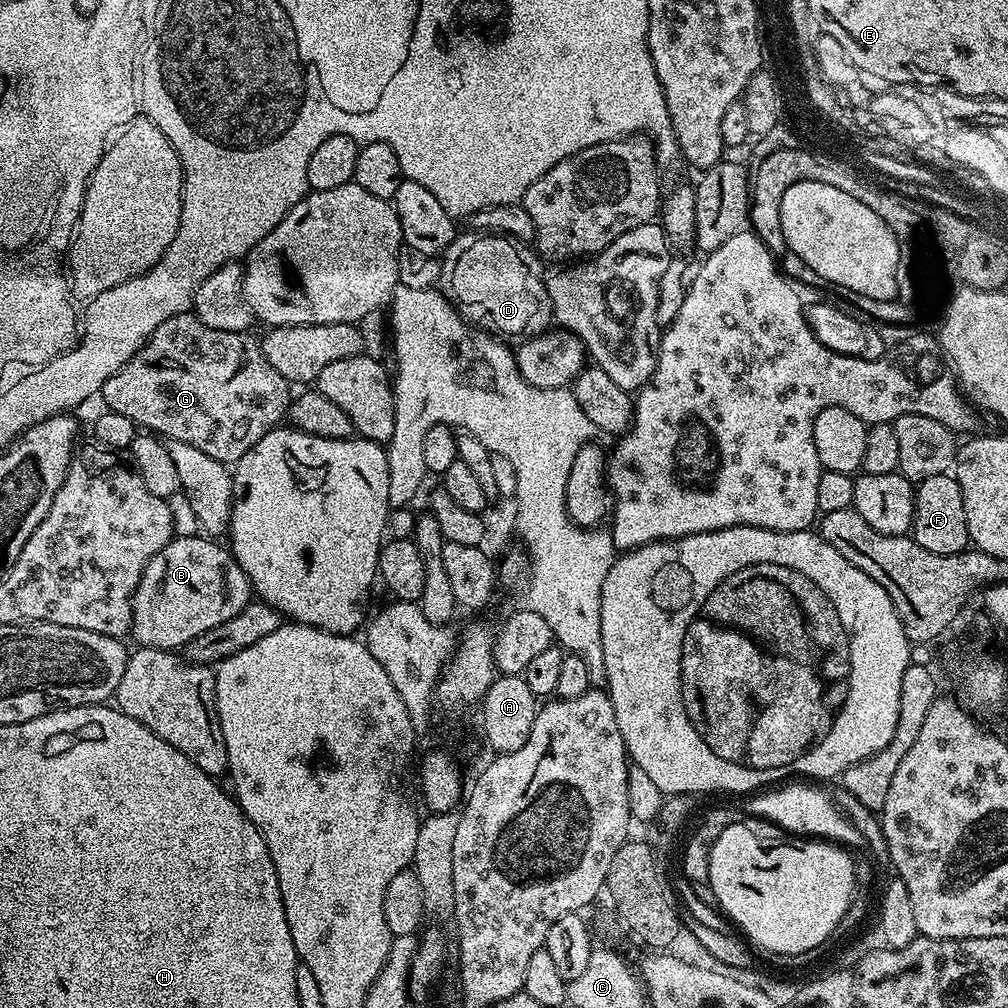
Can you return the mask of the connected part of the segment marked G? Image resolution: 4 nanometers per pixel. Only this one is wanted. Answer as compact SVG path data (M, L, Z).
M191 311L166 318L166 322L162 322L162 326L158 326L158 330L154 330L152 337L132 355L130 362L122 365L104 383L102 389L102 397L104 396L103 407L130 418L133 424L137 426L145 424L148 427L145 429L148 429L151 433L159 434L168 440L189 443L190 446L194 446L197 450L202 450L203 453L210 455L211 458L220 460L221 463L227 466L235 465L236 461L242 458L242 454L246 450L253 448L271 428L277 427L287 417L288 405L290 403L290 395L288 396L288 388L290 389L289 380L282 378L282 374L278 374L278 370L274 370L274 366L270 366L270 362L266 362L259 343L255 339L252 341L250 337L251 335L248 332L210 330L210 326L203 324Z

